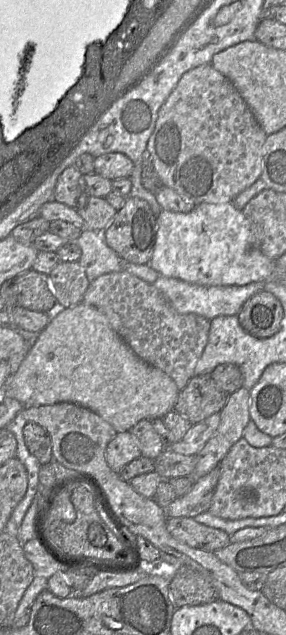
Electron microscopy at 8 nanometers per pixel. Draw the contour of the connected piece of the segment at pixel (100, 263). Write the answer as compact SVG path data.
M86 226L84 229L82 229L77 240L70 241L76 241L80 247L81 256L78 262L84 268L89 282L94 281L96 278L106 273L122 270L126 271L126 269L122 269L119 255L107 245L104 238L104 231L88 229Z

